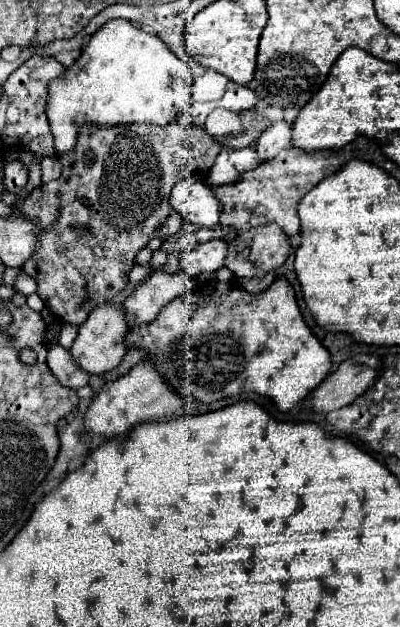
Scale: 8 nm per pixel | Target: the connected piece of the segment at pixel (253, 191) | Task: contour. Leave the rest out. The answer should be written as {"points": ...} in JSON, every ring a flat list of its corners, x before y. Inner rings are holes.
{"points":[[365,136,355,138,353,142,349,142,347,146,339,148,339,150,303,152,301,148,289,146,283,152,279,152,279,156,275,156,275,160,261,162,251,172,243,172,243,176,239,176,239,180,235,184,223,184,223,188,213,188,215,196,223,204,219,222,225,226,231,226,235,230,253,228,253,226,261,226,267,222,277,222,287,236,297,234,301,230,301,224,299,224,295,206,301,200,301,196,305,192,309,192,319,180,337,172,343,164,353,160,353,156,371,160,371,156,365,152,371,152,373,146,377,146,375,140,365,138]]}

